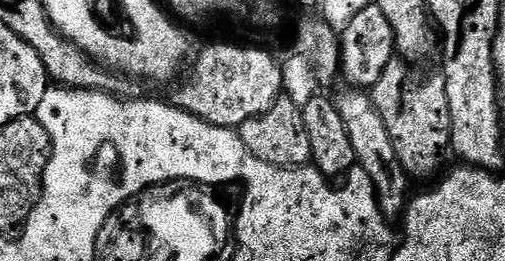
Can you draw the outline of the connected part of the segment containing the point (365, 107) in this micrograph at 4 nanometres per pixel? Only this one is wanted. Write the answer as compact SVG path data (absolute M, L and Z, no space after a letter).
M347 88L340 98L334 99L337 112L341 112L341 120L345 120L345 128L349 131L349 140L353 143L353 152L358 169L369 176L375 185L377 204L383 217L388 220L402 219L409 201L407 189L413 185L412 179L401 168L401 160L397 160L397 152L393 152L393 140L389 140L389 132L385 129L385 120L381 120L381 112L373 104L370 93L359 88Z

